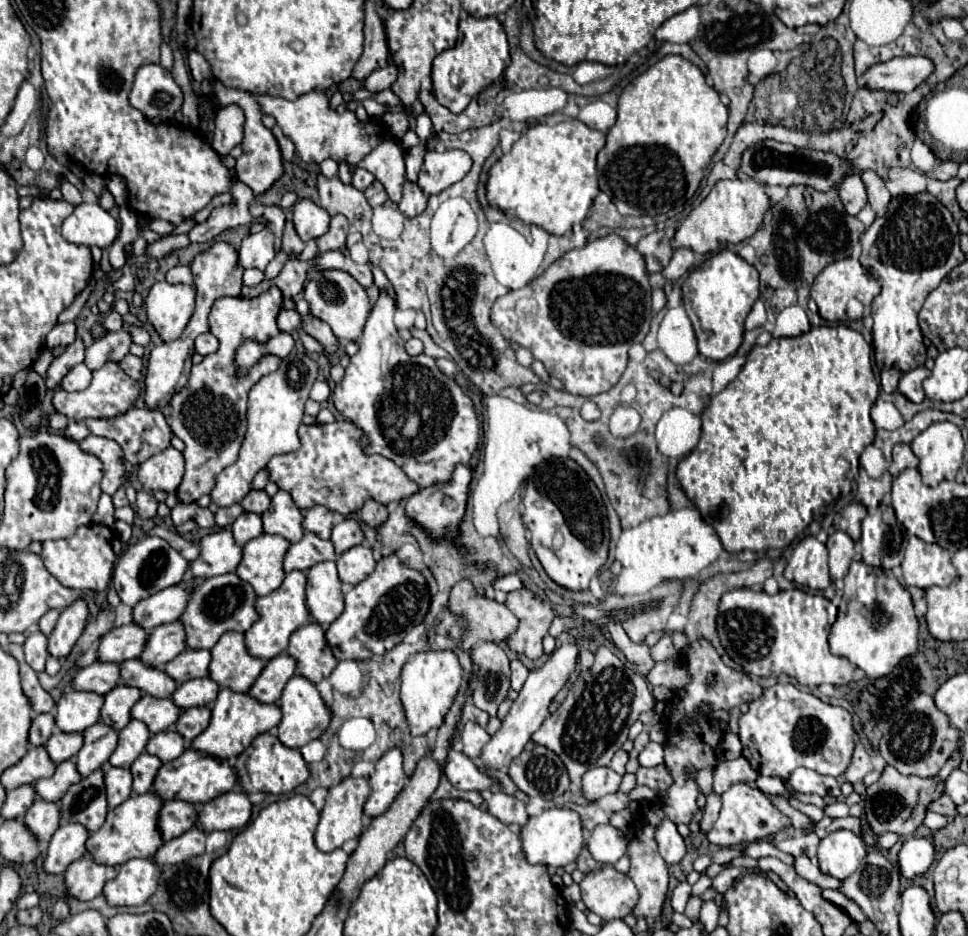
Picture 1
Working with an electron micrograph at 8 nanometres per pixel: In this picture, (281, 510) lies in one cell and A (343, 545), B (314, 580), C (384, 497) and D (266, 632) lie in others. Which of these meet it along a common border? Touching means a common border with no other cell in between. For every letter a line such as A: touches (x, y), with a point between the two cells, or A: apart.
A: apart
B: apart
C: touches (292, 499)
D: apart

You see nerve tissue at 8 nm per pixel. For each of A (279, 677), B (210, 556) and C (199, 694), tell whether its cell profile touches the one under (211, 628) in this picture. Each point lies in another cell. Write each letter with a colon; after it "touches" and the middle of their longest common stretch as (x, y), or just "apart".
A: apart
B: touches (216, 576)
C: apart

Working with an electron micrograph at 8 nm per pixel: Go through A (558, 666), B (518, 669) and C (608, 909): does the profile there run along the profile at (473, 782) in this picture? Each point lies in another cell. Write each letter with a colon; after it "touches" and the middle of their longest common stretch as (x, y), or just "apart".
A: touches (480, 767)
B: apart
C: apart

